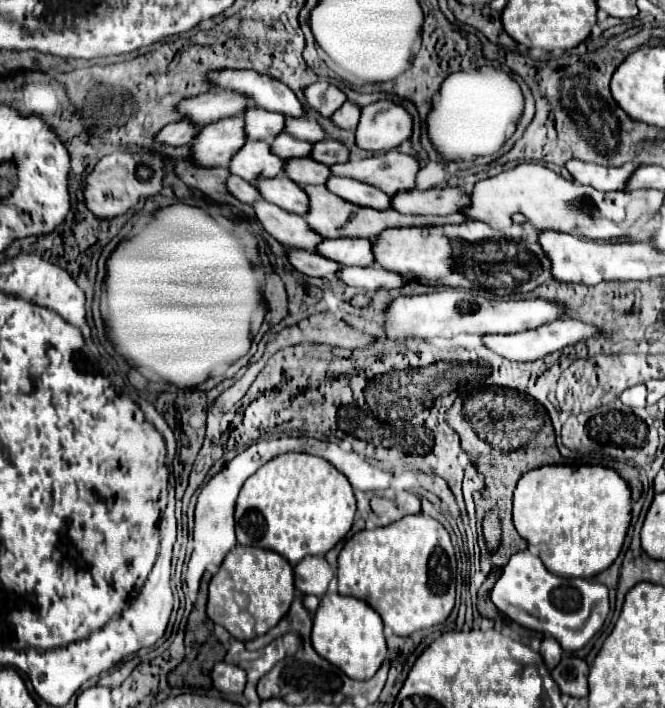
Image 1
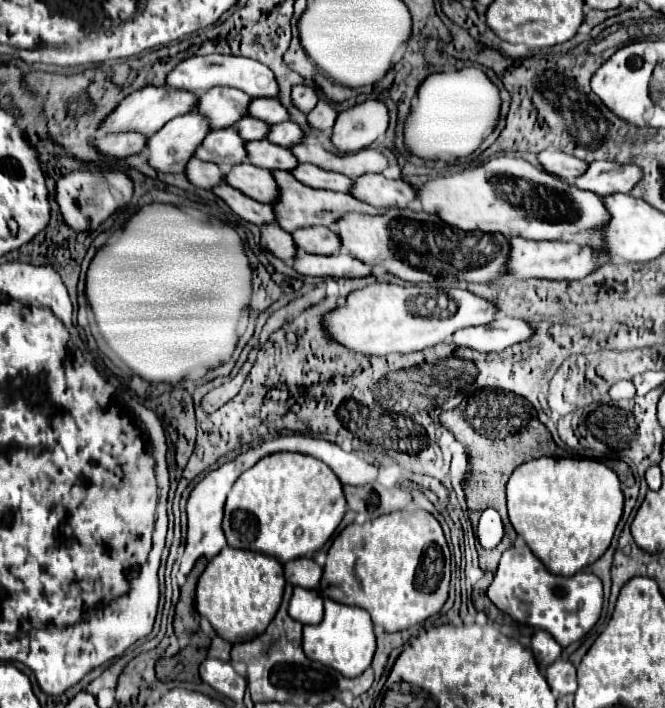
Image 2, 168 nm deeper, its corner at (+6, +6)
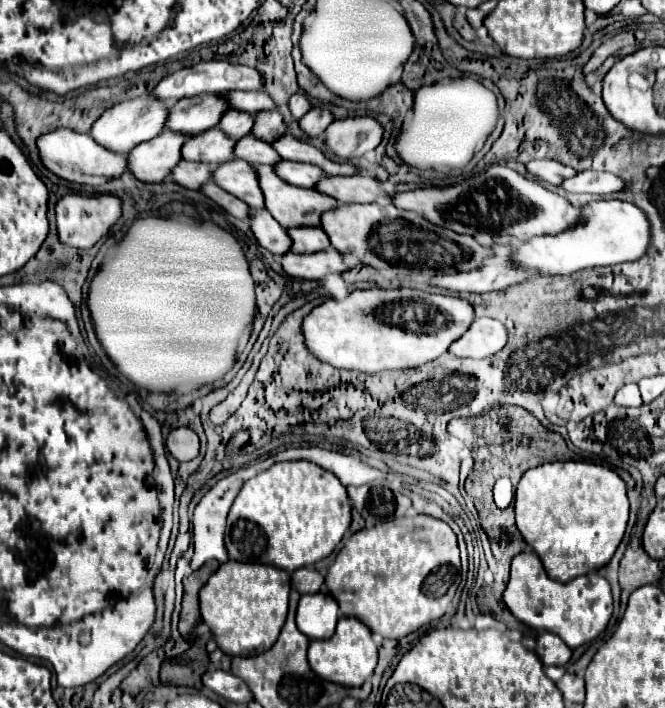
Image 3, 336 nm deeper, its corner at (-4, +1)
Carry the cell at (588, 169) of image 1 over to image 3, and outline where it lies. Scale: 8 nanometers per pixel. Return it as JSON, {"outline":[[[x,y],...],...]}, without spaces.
{"outline":[[[540,159],[540,161],[530,161],[526,163],[526,169],[528,173],[536,175],[538,179],[550,183],[550,185],[560,185],[564,179],[576,175],[576,171],[572,167],[566,167],[558,161],[552,161],[552,159]]]}

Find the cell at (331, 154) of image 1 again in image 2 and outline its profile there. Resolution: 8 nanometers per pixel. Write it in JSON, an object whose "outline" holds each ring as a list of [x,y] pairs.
{"outline":[[[282,122],[282,124],[272,126],[272,132],[268,134],[268,140],[274,142],[274,144],[278,144],[278,146],[290,148],[290,146],[296,146],[298,142],[304,140],[304,132],[294,122]]]}

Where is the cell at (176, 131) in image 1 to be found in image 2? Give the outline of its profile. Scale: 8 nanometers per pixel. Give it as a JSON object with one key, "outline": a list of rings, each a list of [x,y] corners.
{"outline":[[[118,132],[118,134],[98,134],[96,140],[94,140],[94,146],[98,150],[102,150],[104,154],[110,154],[114,158],[126,158],[130,154],[138,154],[138,152],[144,152],[146,150],[146,138],[150,136],[144,136],[140,132]]]}

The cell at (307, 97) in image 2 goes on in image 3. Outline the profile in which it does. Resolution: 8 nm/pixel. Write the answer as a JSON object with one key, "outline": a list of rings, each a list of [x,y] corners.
{"outline":[[[304,93],[292,95],[292,99],[288,101],[288,107],[290,107],[292,117],[294,117],[294,119],[300,119],[304,113],[310,111],[310,99],[308,99]]]}

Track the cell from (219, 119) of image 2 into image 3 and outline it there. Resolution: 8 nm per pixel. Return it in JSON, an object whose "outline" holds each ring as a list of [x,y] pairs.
{"outline":[[[218,95],[186,97],[168,107],[168,121],[164,123],[164,129],[190,137],[216,127],[226,109],[228,105]]]}

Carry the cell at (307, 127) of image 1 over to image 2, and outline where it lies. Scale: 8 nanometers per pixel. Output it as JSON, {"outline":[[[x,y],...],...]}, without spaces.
{"outline":[[[256,98],[256,100],[252,100],[248,112],[250,112],[250,116],[264,120],[266,124],[278,124],[278,122],[290,120],[288,110],[282,106],[282,102],[278,98]]]}

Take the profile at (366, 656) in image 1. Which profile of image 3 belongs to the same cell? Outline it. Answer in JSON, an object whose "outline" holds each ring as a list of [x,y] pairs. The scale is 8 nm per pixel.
{"outline":[[[342,617],[336,633],[330,639],[312,639],[308,647],[308,663],[312,671],[316,671],[316,675],[322,679],[330,679],[330,683],[338,683],[342,687],[360,687],[372,675],[376,661],[378,649],[372,641],[372,633],[354,617]]]}

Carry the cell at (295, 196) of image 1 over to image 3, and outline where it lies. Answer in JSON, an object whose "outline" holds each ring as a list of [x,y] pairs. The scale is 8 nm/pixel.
{"outline":[[[232,159],[228,163],[222,163],[212,173],[212,181],[224,191],[242,199],[250,209],[264,207],[264,195],[258,187],[258,177],[250,163],[242,159]]]}

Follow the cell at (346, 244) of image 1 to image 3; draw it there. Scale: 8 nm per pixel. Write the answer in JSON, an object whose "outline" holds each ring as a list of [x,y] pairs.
{"outline":[[[294,227],[288,229],[288,235],[292,239],[292,253],[316,253],[330,245],[328,235],[320,227]]]}

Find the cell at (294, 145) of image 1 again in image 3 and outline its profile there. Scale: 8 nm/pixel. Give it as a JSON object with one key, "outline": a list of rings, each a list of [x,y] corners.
{"outline":[[[228,109],[228,111],[224,111],[224,119],[220,119],[218,127],[220,127],[228,137],[232,137],[234,141],[238,141],[238,139],[242,139],[244,135],[250,133],[252,123],[254,123],[252,115],[244,113],[244,111]]]}

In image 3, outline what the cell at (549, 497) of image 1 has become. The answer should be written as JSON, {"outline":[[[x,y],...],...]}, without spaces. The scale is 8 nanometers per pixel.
{"outline":[[[569,460],[528,469],[516,487],[514,503],[516,528],[556,581],[572,581],[604,567],[620,545],[628,523],[626,483],[602,464]]]}

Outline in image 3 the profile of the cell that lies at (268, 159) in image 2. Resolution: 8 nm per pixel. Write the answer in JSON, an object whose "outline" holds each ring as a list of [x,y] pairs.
{"outline":[[[246,135],[244,139],[236,141],[234,155],[238,159],[244,159],[244,161],[252,163],[252,165],[258,165],[258,163],[272,165],[272,163],[280,161],[280,155],[274,151],[274,147],[260,141],[260,139],[256,139],[254,135]]]}

